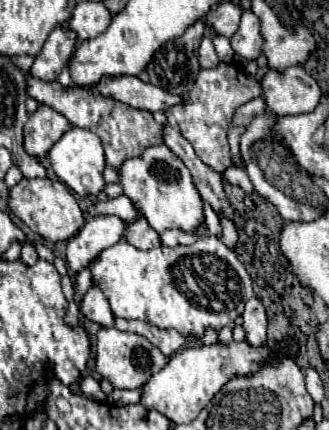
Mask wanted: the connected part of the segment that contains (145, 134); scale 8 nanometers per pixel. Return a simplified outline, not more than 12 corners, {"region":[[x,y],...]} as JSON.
{"region":[[27,73],[27,95],[103,141],[107,165],[163,143],[163,125],[81,87]]}

